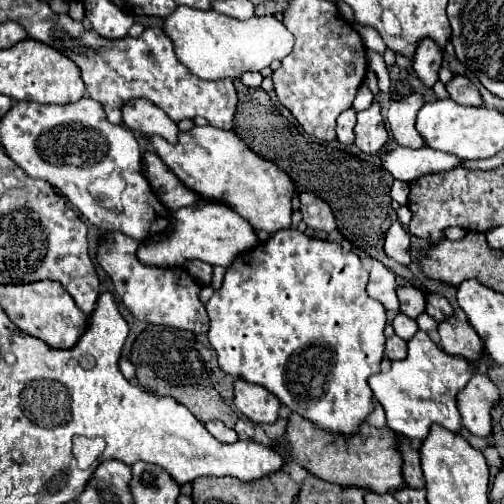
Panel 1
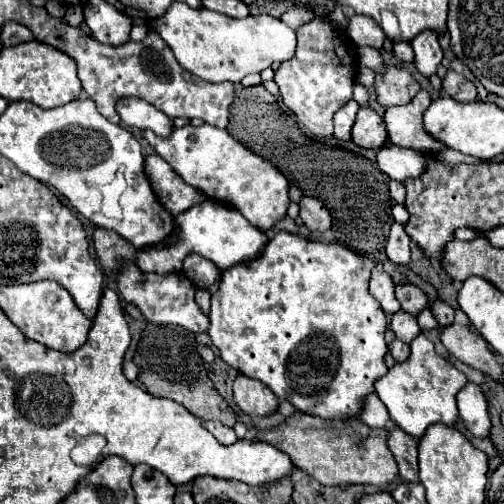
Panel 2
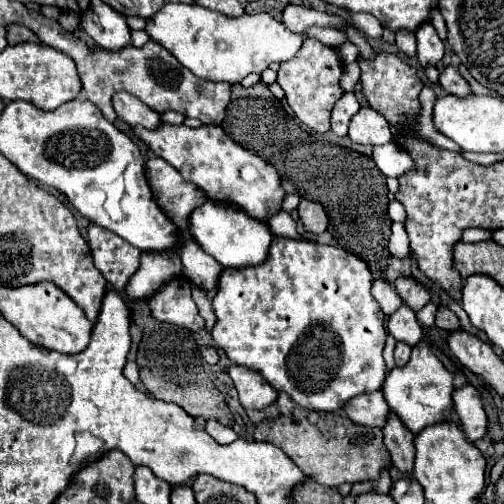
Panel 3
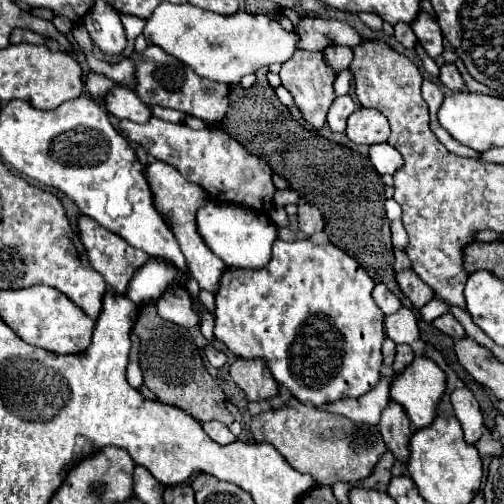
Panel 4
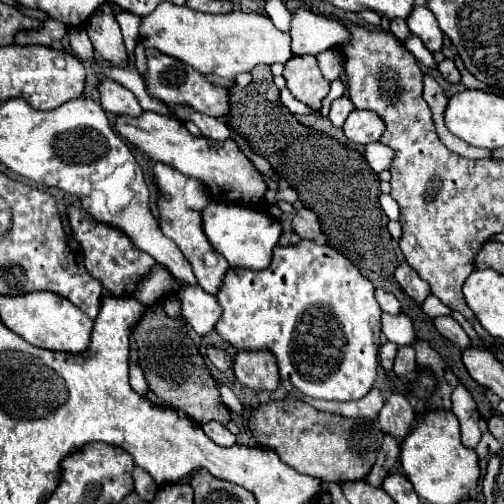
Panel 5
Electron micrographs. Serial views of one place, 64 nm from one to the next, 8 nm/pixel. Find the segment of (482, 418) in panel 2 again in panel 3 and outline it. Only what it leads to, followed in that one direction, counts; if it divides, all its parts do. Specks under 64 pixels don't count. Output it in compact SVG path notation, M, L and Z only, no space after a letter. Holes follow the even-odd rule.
M466 384L458 388L454 394L454 410L460 416L462 430L470 442L480 440L486 436L488 428L488 418L484 412L484 406L480 402L480 394L472 384Z

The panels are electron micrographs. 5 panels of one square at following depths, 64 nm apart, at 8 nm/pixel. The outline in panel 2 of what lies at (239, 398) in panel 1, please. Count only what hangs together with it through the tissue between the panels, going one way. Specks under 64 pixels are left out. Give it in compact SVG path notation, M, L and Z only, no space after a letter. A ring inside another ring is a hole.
M238 376L234 380L234 402L248 416L270 416L278 410L278 396L258 380Z

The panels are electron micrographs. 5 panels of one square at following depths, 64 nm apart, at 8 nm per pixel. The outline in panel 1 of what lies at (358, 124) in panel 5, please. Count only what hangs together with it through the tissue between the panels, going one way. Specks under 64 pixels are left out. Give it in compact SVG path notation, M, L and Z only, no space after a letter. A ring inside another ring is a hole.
M368 71L364 84L374 94L372 106L364 112L358 112L358 124L354 128L356 132L356 146L366 152L366 154L378 154L384 144L388 142L388 128L386 128L386 120L380 112L380 104L378 104L379 88L377 84L376 74Z

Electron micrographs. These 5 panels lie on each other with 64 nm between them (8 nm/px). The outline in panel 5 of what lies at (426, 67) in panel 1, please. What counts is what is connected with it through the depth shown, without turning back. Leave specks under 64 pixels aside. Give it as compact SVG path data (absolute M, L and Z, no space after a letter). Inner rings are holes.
M414 6L414 12L406 22L408 22L408 28L412 30L412 34L416 34L432 54L442 50L444 34L440 32L438 22L436 22L434 14L428 8Z

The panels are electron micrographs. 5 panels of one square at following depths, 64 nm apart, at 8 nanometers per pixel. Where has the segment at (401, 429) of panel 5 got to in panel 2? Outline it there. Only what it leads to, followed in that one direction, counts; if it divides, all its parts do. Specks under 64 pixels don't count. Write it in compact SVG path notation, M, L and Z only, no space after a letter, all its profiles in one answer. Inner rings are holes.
M392 428L390 430L390 438L388 438L388 446L392 450L392 454L396 456L398 462L398 470L400 470L400 478L404 482L412 482L418 484L418 448L412 436L408 436L406 432L400 432L400 428Z

